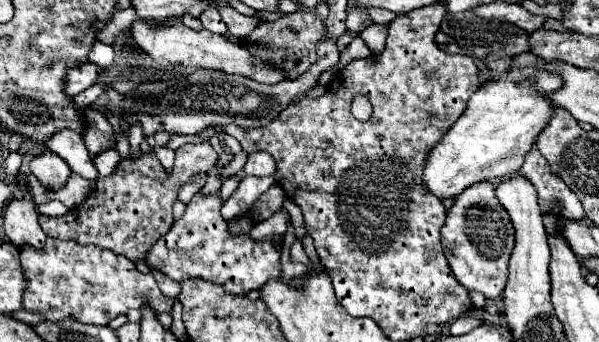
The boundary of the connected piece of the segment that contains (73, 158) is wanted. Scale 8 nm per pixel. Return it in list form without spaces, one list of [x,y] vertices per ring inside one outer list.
[[[61,130],[59,134],[55,134],[55,138],[47,142],[47,148],[61,156],[69,164],[73,174],[79,174],[87,180],[95,180],[99,176],[93,158],[89,156],[87,146],[83,144],[83,138],[73,130]]]

